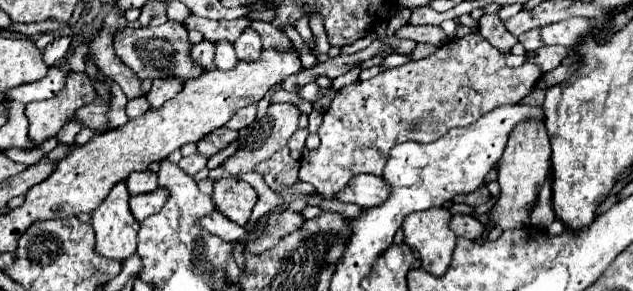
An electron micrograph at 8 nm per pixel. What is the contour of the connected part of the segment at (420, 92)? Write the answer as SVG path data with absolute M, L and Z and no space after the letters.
M478 33L466 35L462 39L452 39L430 57L424 57L420 61L410 61L394 69L386 69L384 73L368 81L342 87L336 99L332 101L330 109L324 113L324 123L320 125L320 131L318 131L322 143L316 151L304 153L298 177L300 181L314 185L314 189L324 199L334 199L334 195L340 189L344 189L350 177L360 175L360 173L380 175L388 161L388 153L394 145L406 143L406 141L414 141L414 143L436 141L448 129L470 125L472 121L476 121L476 117L488 113L488 109L496 109L496 105L518 103L528 93L532 93L534 83L538 81L540 75L542 75L540 67L532 63L524 63L518 69L506 67L504 55Z

